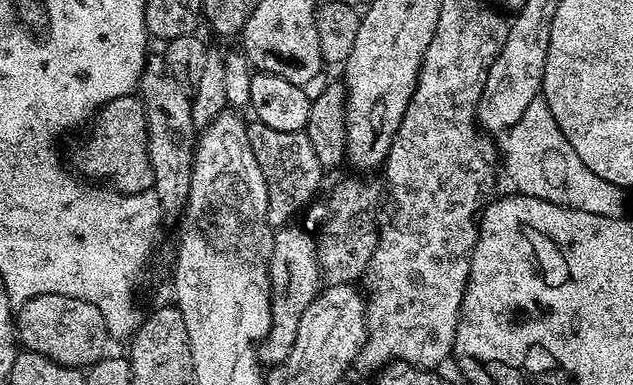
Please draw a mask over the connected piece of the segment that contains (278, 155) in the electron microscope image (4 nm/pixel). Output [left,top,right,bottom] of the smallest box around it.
[246,119,324,231]

